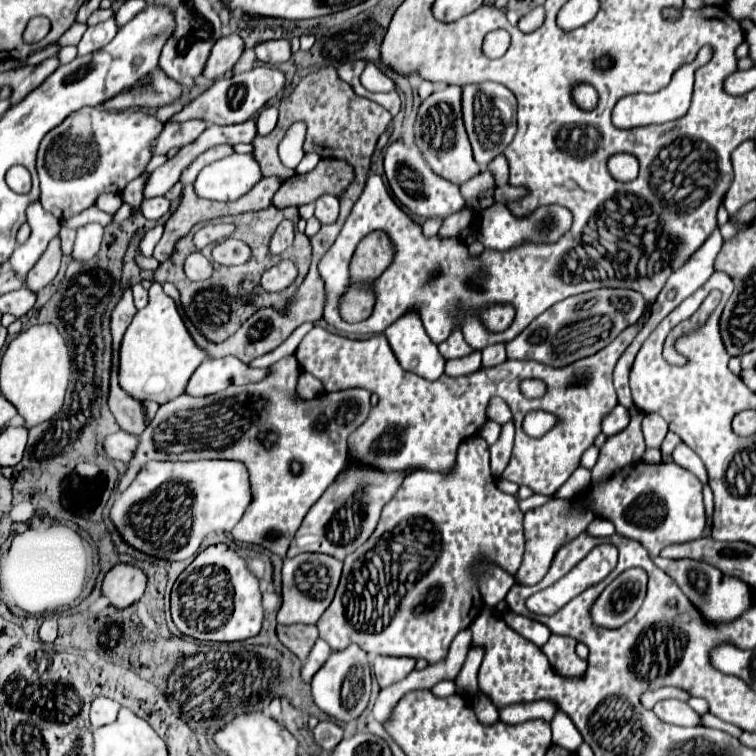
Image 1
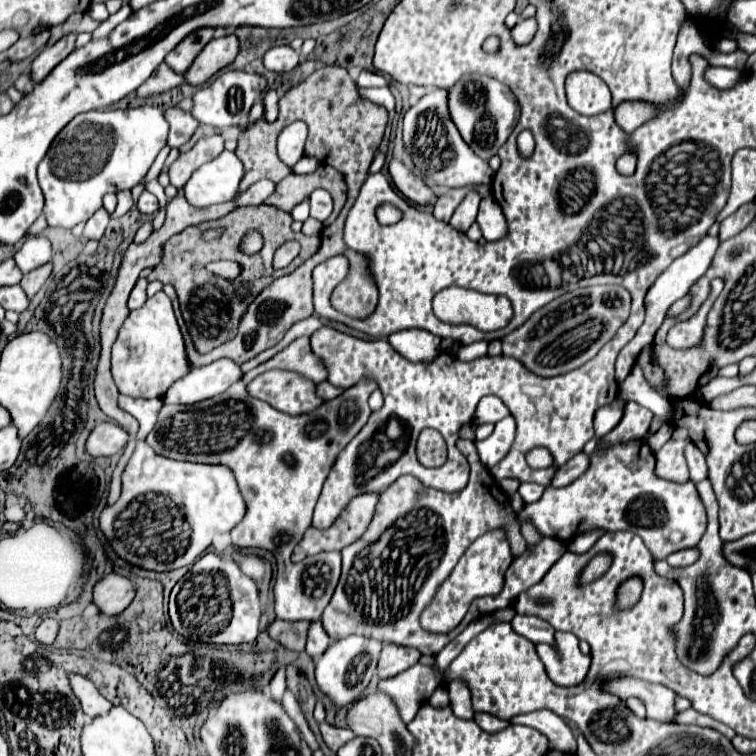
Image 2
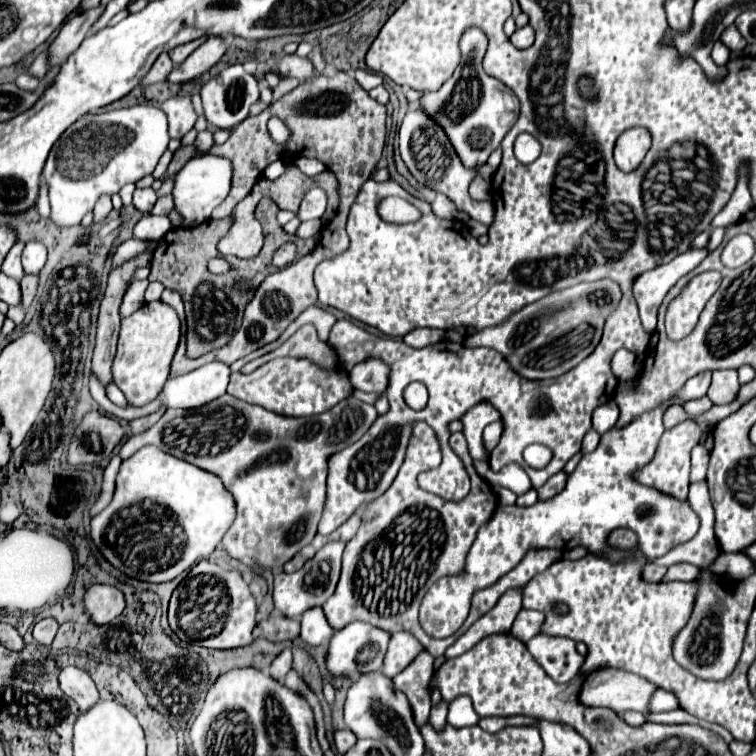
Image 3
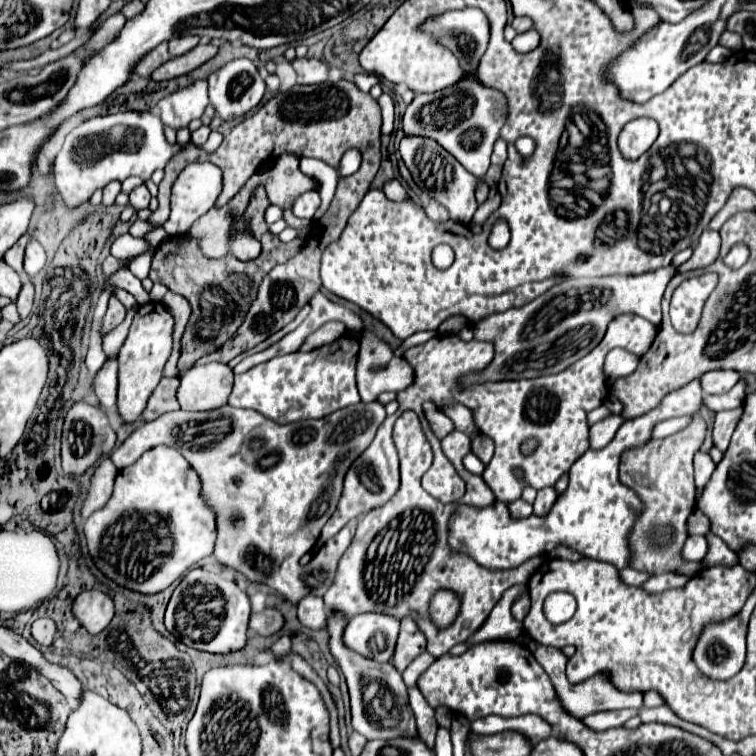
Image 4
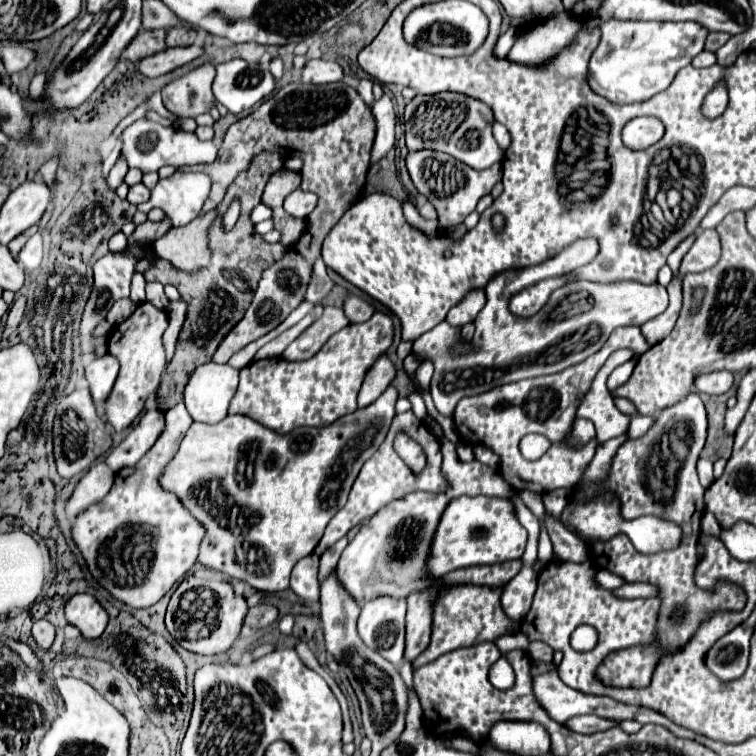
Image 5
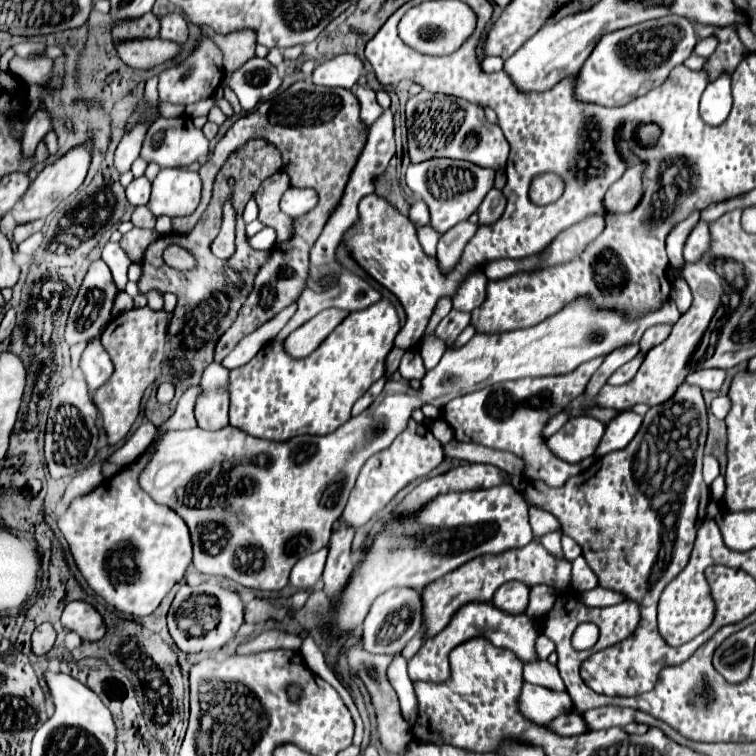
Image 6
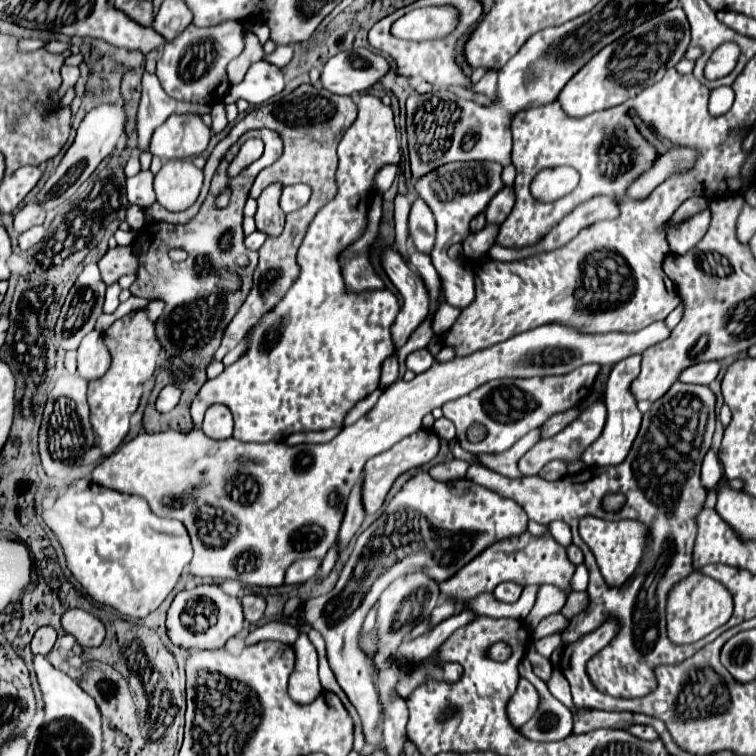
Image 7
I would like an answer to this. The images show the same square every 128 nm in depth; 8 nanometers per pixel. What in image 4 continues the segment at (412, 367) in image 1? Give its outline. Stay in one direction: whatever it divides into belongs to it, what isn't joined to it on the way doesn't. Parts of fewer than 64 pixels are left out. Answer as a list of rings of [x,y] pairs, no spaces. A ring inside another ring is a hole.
[[[428,330],[428,332],[416,332],[416,334],[412,334],[410,338],[406,338],[406,340],[402,342],[402,348],[410,348],[410,346],[418,346],[418,344],[424,344],[426,340],[434,338],[436,334],[438,334],[436,330]]]

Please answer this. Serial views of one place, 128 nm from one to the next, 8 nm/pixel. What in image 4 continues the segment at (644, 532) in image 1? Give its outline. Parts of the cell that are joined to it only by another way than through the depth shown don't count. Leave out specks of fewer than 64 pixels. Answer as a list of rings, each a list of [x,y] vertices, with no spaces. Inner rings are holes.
[[[700,378],[688,382],[686,386],[668,392],[662,402],[646,412],[640,418],[632,418],[626,420],[616,436],[612,438],[612,442],[608,446],[604,446],[602,450],[588,450],[586,454],[582,454],[570,468],[570,484],[568,488],[558,496],[558,500],[554,502],[552,510],[546,516],[528,516],[528,518],[514,518],[508,510],[508,506],[504,502],[494,502],[488,508],[472,508],[472,506],[460,506],[456,510],[456,514],[450,520],[450,546],[452,550],[470,554],[482,568],[486,570],[510,570],[520,566],[522,562],[526,562],[528,558],[534,556],[542,556],[542,554],[550,554],[552,550],[556,550],[558,546],[568,546],[576,552],[580,552],[586,558],[594,558],[594,560],[602,560],[608,564],[614,564],[618,570],[628,568],[632,562],[632,550],[630,550],[630,534],[634,530],[636,520],[640,518],[640,514],[644,512],[644,502],[640,500],[640,496],[636,496],[636,492],[632,492],[632,488],[624,486],[618,478],[618,466],[620,466],[620,458],[626,450],[632,448],[640,448],[646,442],[652,440],[652,430],[658,422],[672,418],[672,416],[684,416],[684,414],[694,414],[698,412],[702,406],[702,386],[700,386]],[[694,510],[694,512],[690,514],[686,526],[688,526],[688,534],[690,534],[690,536],[692,536],[692,534],[702,534],[702,536],[704,536],[704,534],[708,534],[708,530],[710,530],[708,516],[706,516],[704,512],[700,512],[700,510]],[[439,590],[430,603],[430,617],[434,626],[448,628],[454,624],[460,609],[460,598],[449,590]]]

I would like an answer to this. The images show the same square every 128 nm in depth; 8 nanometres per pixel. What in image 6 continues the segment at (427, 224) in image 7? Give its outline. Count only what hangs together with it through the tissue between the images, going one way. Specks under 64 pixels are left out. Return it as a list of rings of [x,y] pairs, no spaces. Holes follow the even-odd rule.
[[[420,200],[420,202],[414,202],[412,208],[410,208],[410,214],[408,218],[414,222],[414,224],[430,224],[430,212],[428,212],[428,206]]]

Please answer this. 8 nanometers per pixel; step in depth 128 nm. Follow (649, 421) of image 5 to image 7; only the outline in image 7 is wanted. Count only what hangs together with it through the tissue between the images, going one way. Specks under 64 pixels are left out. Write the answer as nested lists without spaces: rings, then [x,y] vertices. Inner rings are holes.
[[[640,354],[628,356],[620,362],[616,362],[616,366],[612,368],[606,384],[604,384],[604,394],[606,394],[606,408],[608,408],[608,416],[606,416],[606,426],[604,432],[600,434],[600,438],[584,452],[582,460],[586,466],[592,464],[620,464],[620,460],[624,460],[624,456],[628,454],[628,448],[632,446],[638,428],[640,428],[640,420],[642,414],[636,408],[636,400],[630,396],[630,384],[632,380],[640,374]]]

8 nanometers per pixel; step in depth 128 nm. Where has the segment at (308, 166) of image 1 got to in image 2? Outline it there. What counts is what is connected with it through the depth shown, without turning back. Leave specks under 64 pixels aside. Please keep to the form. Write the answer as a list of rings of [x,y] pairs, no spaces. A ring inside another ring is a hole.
[[[302,156],[300,158],[300,162],[292,168],[294,170],[294,174],[310,174],[310,172],[314,172],[316,168],[318,168],[318,160],[316,158],[308,158],[308,156]]]

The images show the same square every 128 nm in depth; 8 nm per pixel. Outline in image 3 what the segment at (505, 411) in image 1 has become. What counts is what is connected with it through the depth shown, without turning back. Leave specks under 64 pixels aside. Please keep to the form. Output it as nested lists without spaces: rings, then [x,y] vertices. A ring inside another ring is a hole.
[[[480,402],[474,408],[470,408],[464,418],[460,418],[464,424],[464,436],[468,440],[468,448],[470,448],[470,456],[474,460],[488,460],[488,450],[484,446],[482,440],[482,430],[484,426],[488,426],[494,420],[500,420],[500,412],[488,404],[488,402]]]

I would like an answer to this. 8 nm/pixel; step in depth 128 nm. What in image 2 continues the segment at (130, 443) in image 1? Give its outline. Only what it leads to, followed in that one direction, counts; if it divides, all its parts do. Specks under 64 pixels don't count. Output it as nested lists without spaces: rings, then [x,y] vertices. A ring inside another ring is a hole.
[[[98,424],[86,442],[86,450],[90,456],[114,456],[122,452],[126,444],[128,432],[118,424]]]

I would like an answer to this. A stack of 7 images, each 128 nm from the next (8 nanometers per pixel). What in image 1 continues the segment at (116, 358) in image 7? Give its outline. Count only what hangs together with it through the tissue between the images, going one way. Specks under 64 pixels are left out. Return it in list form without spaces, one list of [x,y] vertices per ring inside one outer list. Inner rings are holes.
[[[152,282],[150,302],[136,312],[120,346],[120,386],[138,400],[170,402],[186,392],[190,376],[206,356],[208,352],[194,342],[184,326],[174,300],[164,294],[162,284]]]

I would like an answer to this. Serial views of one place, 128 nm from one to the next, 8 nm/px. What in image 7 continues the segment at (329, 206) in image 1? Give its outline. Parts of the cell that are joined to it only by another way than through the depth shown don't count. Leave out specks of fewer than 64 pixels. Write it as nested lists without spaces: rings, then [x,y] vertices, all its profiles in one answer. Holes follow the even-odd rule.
[[[294,184],[294,186],[286,186],[284,192],[282,192],[282,198],[280,198],[280,208],[290,214],[294,210],[300,210],[302,206],[308,204],[310,200],[310,188],[304,186],[304,184]]]

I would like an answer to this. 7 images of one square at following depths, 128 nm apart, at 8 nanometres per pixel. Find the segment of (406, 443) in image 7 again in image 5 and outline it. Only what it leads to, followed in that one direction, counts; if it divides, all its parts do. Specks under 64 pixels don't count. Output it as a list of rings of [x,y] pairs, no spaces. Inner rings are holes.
[[[414,412],[396,414],[394,420],[392,420],[392,426],[390,426],[390,430],[388,430],[386,440],[380,444],[380,448],[374,452],[374,456],[362,466],[362,470],[360,470],[360,474],[358,474],[358,478],[356,478],[356,482],[354,482],[354,486],[352,486],[352,490],[350,490],[350,496],[348,496],[346,506],[344,506],[340,512],[337,512],[332,520],[330,520],[316,548],[320,546],[323,554],[330,546],[336,543],[336,540],[344,537],[348,531],[352,529],[352,526],[356,526],[356,524],[360,524],[362,520],[374,516],[382,506],[390,504],[392,500],[402,498],[404,494],[408,494],[408,492],[412,492],[412,490],[439,493],[444,492],[446,488],[448,488],[448,480],[446,480],[446,476],[442,474],[442,454],[440,454],[440,442],[438,442],[438,438],[436,438],[434,434],[430,434],[430,430],[426,428],[426,424],[420,422],[420,420],[414,416]],[[398,430],[408,430],[410,436],[412,436],[416,442],[420,442],[422,448],[424,448],[424,452],[426,452],[428,462],[426,462],[426,468],[422,470],[420,476],[414,476],[414,474],[408,470],[408,466],[400,460],[400,456],[394,452],[394,448],[392,448],[394,434],[396,434]]]

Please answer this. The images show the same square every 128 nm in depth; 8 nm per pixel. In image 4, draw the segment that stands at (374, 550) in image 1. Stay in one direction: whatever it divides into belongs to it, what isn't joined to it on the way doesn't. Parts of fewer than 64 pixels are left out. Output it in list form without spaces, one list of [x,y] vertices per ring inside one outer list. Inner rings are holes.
[[[406,410],[396,420],[394,444],[398,448],[402,468],[400,488],[386,504],[370,510],[358,522],[354,540],[338,564],[336,580],[324,594],[324,604],[330,612],[340,614],[346,620],[364,612],[378,612],[388,616],[396,616],[396,612],[416,612],[414,620],[426,636],[426,651],[438,658],[446,654],[454,644],[464,642],[476,628],[480,628],[480,624],[488,618],[500,600],[502,592],[508,590],[508,570],[484,570],[468,554],[454,552],[448,544],[448,524],[460,504],[486,508],[496,498],[482,476],[476,476],[464,468],[462,458],[470,452],[470,440],[462,432],[454,430],[441,440],[444,454],[454,460],[458,474],[466,482],[466,494],[456,504],[442,504],[420,486],[420,478],[432,466],[434,456],[422,432],[420,418],[412,410]],[[380,542],[386,544],[386,552],[368,554],[370,546]],[[440,588],[452,588],[462,598],[460,616],[456,618],[456,624],[446,630],[438,630],[428,618],[430,596]]]

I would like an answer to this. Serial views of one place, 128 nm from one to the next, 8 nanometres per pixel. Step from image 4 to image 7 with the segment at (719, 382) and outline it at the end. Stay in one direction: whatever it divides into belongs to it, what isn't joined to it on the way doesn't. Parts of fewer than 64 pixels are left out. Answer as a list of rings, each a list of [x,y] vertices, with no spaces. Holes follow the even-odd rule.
[[[708,362],[708,364],[696,364],[680,374],[680,380],[686,384],[704,384],[708,386],[712,380],[716,380],[720,370],[718,362]]]

